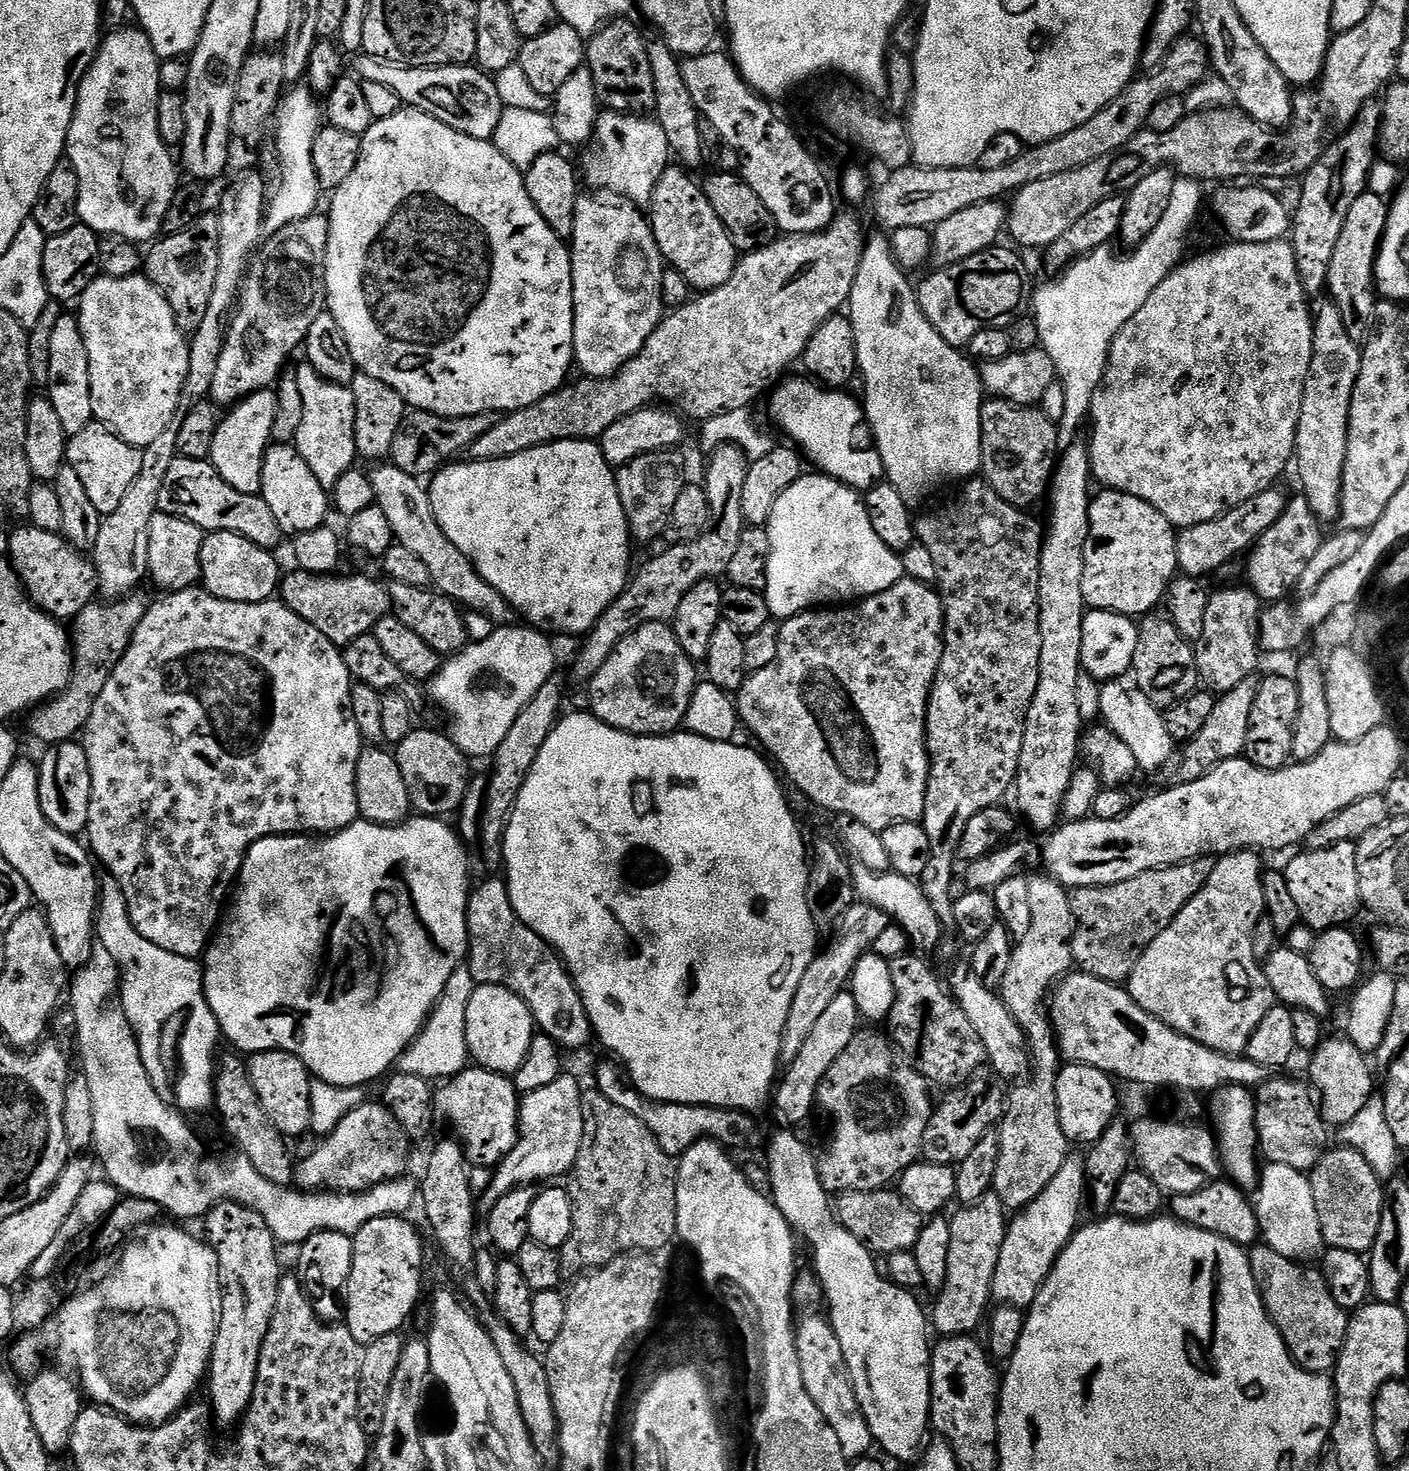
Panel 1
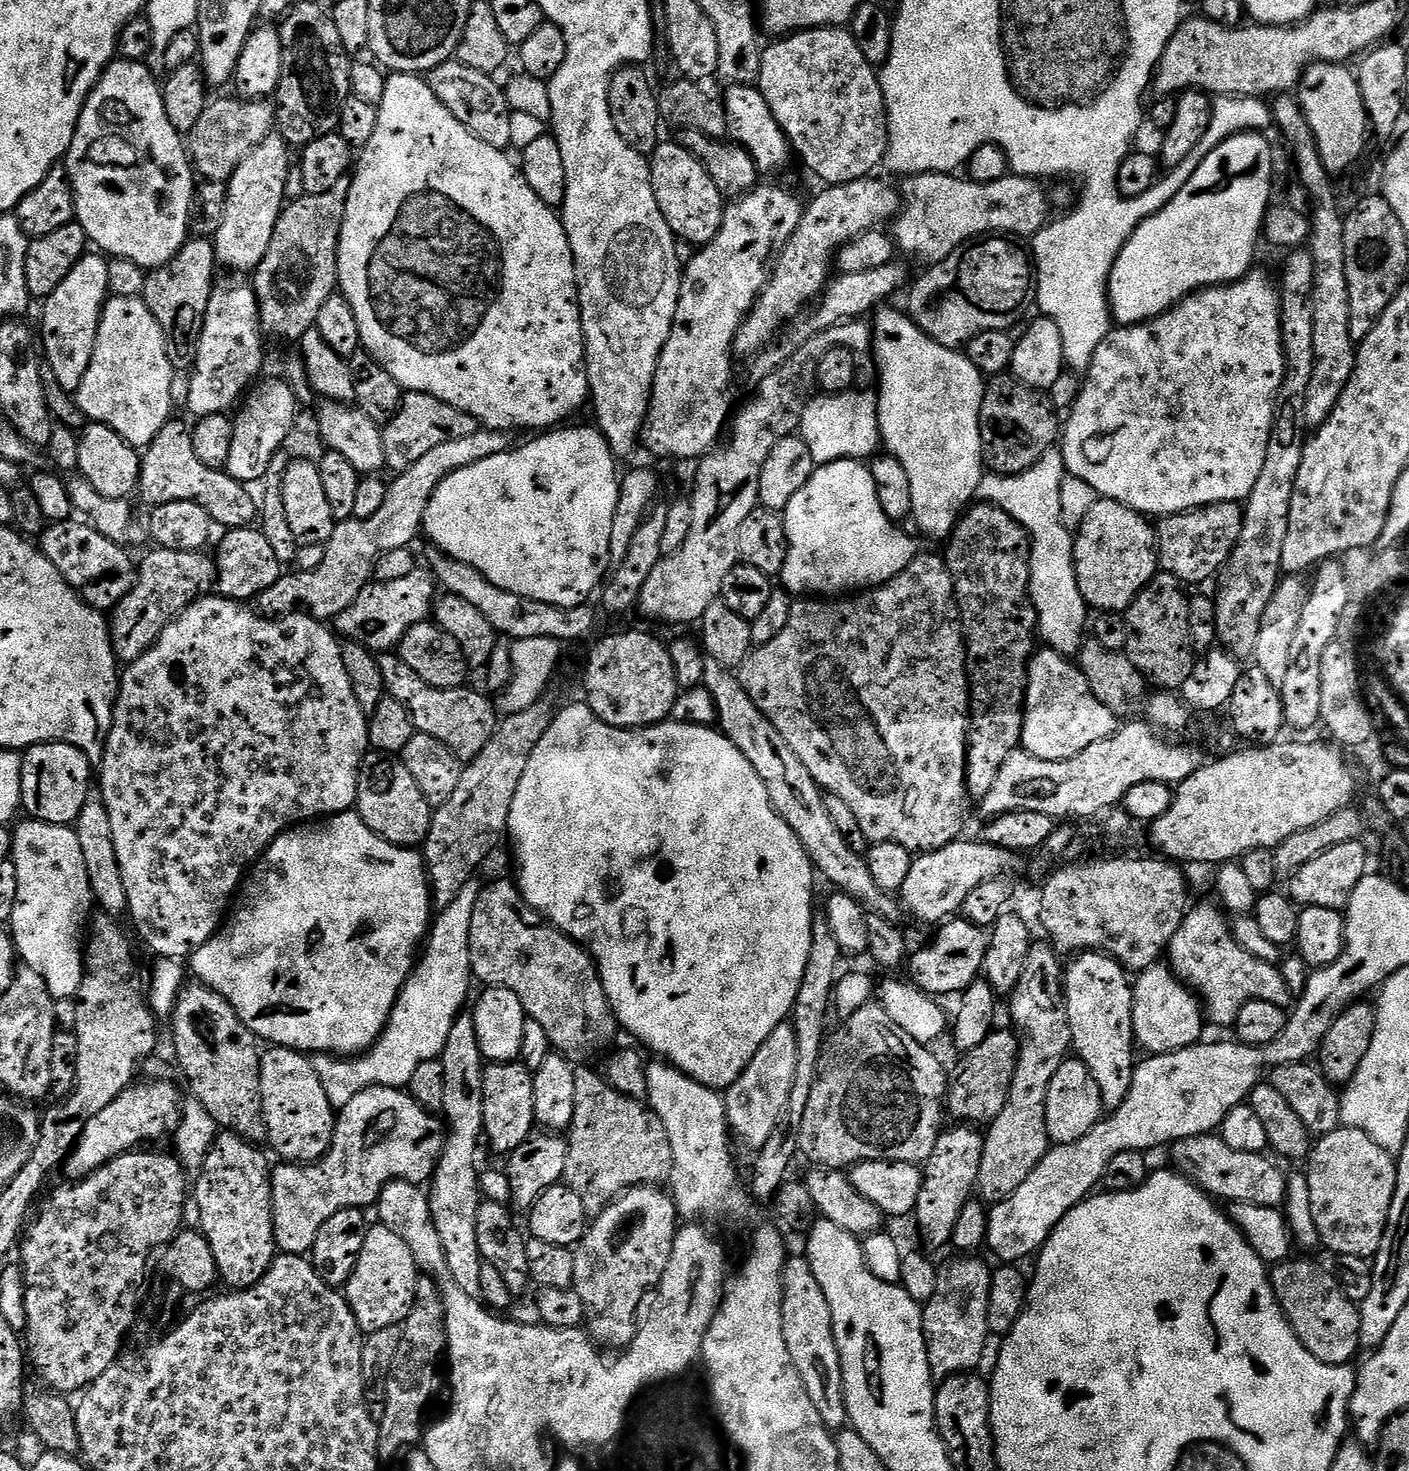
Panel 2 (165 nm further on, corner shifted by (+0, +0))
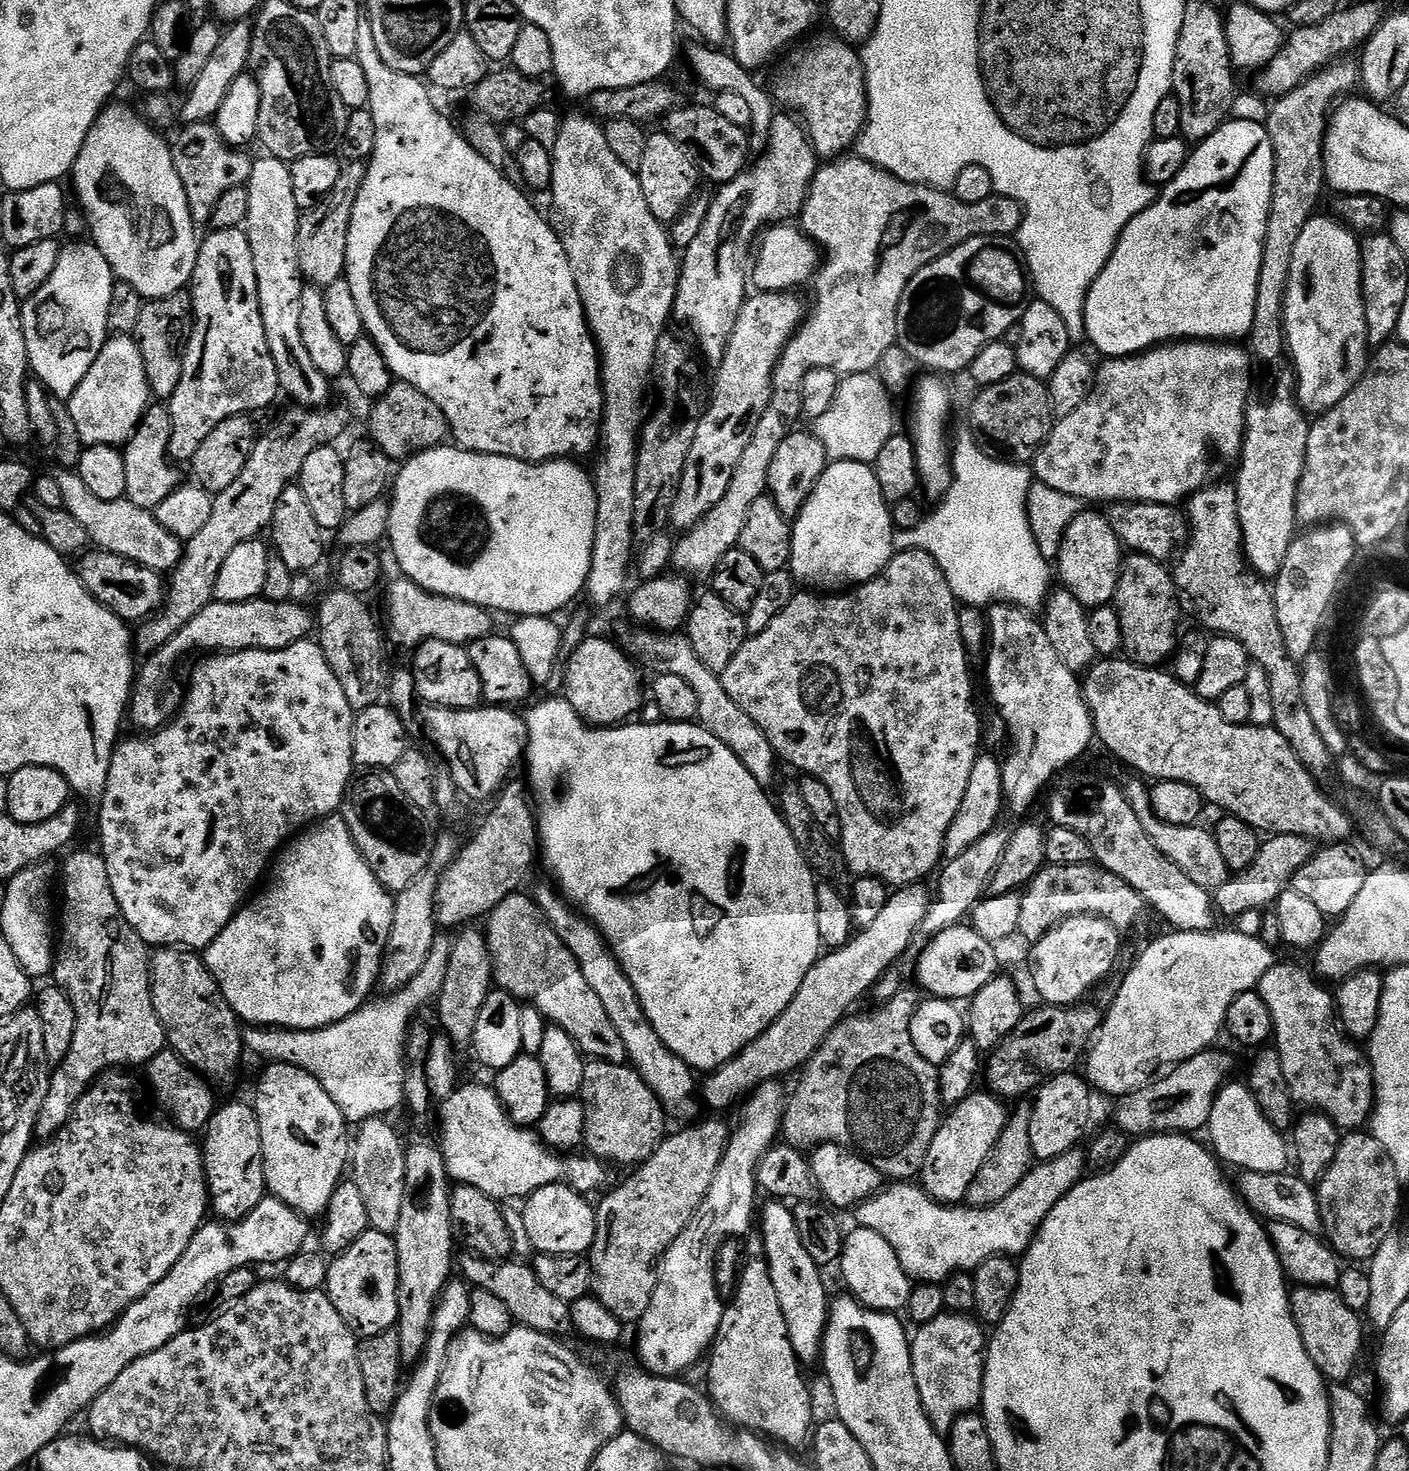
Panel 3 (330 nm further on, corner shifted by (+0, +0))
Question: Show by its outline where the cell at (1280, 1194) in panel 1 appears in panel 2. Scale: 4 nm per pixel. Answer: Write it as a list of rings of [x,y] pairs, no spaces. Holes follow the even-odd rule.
[[[1285,1262],[1275,1265],[1270,1272],[1272,1289],[1276,1292],[1276,1301],[1284,1311],[1284,1317],[1292,1325],[1294,1334],[1314,1358],[1326,1366],[1347,1364],[1353,1358],[1356,1347],[1362,1344],[1362,1312],[1357,1305],[1351,1304],[1335,1286],[1320,1288],[1319,1274],[1302,1262]]]

